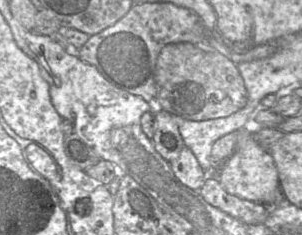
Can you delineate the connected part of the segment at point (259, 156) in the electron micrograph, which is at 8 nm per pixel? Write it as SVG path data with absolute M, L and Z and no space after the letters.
M238 130L237 150L222 165L216 176L229 194L266 206L276 206L286 200L281 191L278 171L268 149L262 147L253 137L255 132Z

